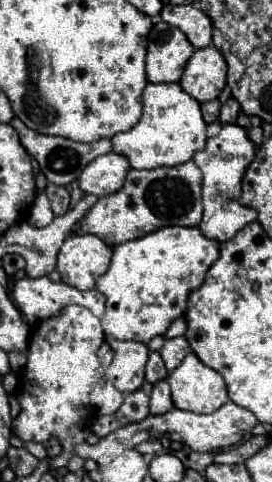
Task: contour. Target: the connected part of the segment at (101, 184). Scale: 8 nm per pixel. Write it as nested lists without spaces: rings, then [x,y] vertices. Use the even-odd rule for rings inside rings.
[[[116,152],[102,154],[94,158],[80,174],[78,184],[85,194],[114,194],[122,188],[126,174],[130,170],[130,164],[126,156],[120,156]]]

